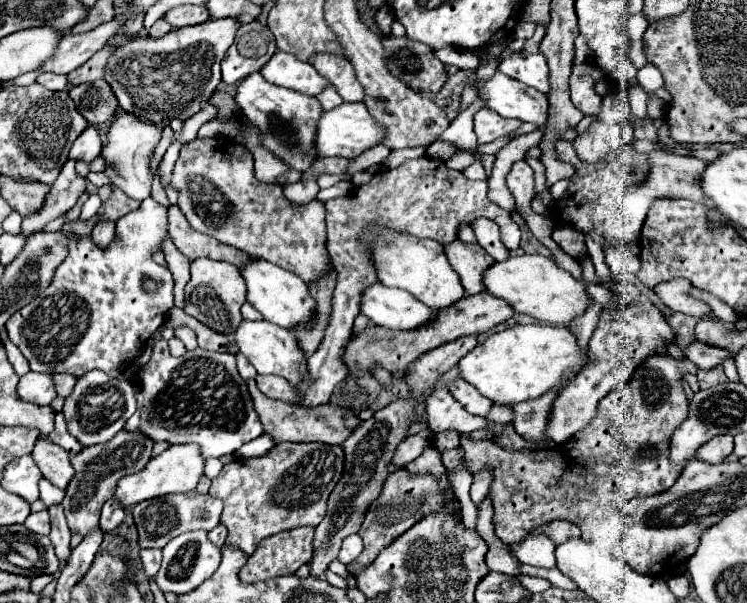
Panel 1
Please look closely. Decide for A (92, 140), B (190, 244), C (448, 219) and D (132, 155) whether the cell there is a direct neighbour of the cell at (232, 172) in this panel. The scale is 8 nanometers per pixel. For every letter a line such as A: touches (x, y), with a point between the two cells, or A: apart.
A: apart
B: touches (199, 230)
C: touches (327, 237)
D: apart

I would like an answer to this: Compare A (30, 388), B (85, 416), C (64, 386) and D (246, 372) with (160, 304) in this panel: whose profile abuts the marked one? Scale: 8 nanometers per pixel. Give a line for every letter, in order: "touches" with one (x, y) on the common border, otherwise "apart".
A: touches (40, 372)
B: touches (100, 370)
C: touches (66, 373)
D: apart

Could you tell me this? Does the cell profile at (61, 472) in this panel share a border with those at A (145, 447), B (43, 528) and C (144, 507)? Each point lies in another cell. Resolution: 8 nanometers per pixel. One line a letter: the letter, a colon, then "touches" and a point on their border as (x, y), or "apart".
A: touches (73, 472)
B: apart
C: apart

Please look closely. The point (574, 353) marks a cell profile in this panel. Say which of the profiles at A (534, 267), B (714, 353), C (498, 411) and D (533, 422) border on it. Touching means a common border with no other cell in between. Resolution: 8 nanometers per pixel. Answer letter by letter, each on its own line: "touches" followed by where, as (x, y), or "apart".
A: touches (560, 325)
B: apart
C: touches (502, 404)
D: touches (534, 398)

